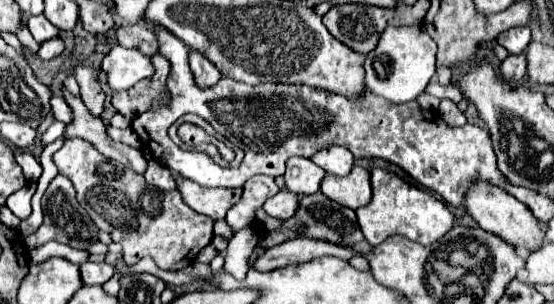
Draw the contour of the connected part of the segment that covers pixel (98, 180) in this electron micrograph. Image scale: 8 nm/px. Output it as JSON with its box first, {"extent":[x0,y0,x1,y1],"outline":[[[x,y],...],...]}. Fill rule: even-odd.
{"extent":[54,141,214,271],"outline":[[[64,141],[64,145],[54,153],[54,163],[58,171],[74,183],[78,203],[88,211],[98,229],[110,233],[112,241],[122,245],[122,257],[128,265],[152,257],[160,269],[178,271],[192,265],[198,251],[212,241],[214,221],[192,211],[176,189],[164,193],[162,189],[148,185],[144,175],[118,165],[118,161],[102,157],[102,153],[98,153],[88,141]],[[188,253],[190,261],[184,261]]]}

